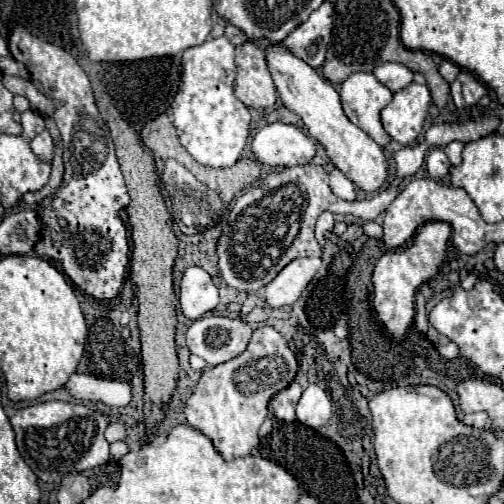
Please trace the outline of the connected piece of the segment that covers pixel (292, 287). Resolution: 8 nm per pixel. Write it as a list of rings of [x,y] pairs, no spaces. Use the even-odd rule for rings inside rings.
[[[296,258],[290,261],[268,285],[266,285],[266,303],[270,307],[292,305],[306,285],[312,281],[321,267],[320,258]]]

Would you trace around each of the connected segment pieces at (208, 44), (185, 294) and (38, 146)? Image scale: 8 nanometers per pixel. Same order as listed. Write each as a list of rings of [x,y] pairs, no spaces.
[[[226,37],[208,39],[182,53],[182,81],[172,99],[172,125],[182,147],[202,165],[232,167],[250,135],[250,113],[234,93],[234,45]]]
[[[188,267],[180,281],[180,309],[188,319],[200,319],[218,305],[218,289],[202,267]]]
[[[44,131],[44,141],[38,141],[38,139],[32,141],[32,151],[44,161],[52,159],[52,137],[48,131]]]

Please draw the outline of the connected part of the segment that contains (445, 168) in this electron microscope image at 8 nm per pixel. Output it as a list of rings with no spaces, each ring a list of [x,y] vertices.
[[[440,147],[432,149],[430,155],[426,157],[426,169],[428,169],[428,175],[432,179],[442,179],[442,177],[448,175],[450,161],[448,161],[448,157],[444,155],[444,151]]]

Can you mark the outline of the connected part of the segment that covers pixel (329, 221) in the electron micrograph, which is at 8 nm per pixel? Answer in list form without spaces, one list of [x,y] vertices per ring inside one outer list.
[[[324,211],[317,219],[315,226],[315,237],[317,238],[320,246],[322,247],[322,251],[325,247],[325,233],[327,231],[331,231],[334,227],[334,224],[335,221],[333,218],[333,214],[327,211]]]

